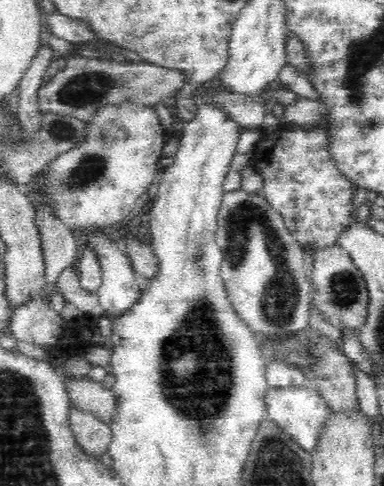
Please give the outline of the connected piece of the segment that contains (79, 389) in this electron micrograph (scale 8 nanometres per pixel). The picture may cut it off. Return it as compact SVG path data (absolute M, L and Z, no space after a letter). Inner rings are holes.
M90 375L62 377L63 390L66 391L71 408L87 412L107 426L114 424L118 397L112 388L92 379Z

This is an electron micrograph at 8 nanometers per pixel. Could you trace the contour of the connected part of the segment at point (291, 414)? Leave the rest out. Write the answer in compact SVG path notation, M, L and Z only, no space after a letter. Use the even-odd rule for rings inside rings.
M310 384L299 387L266 387L263 394L268 419L282 427L292 439L306 451L311 452L315 447L319 430L325 418L329 415L330 408L325 400Z

